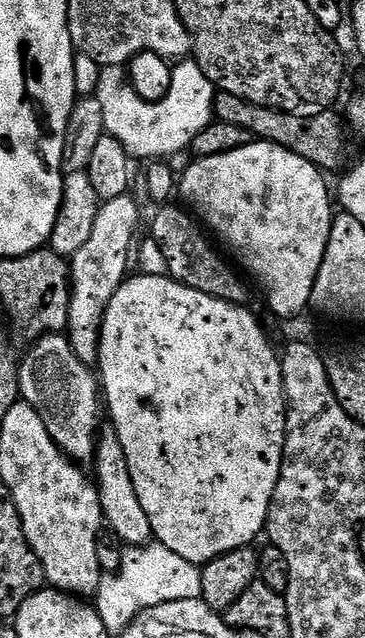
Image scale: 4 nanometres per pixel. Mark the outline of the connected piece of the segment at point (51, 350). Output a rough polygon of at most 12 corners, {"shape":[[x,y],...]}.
{"shape":[[69,336],[33,342],[18,391],[75,463],[93,462],[104,401]]}

